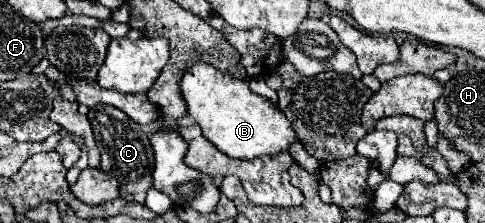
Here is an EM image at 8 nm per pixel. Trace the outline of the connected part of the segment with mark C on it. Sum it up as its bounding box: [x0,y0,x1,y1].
[87,104,153,202]

